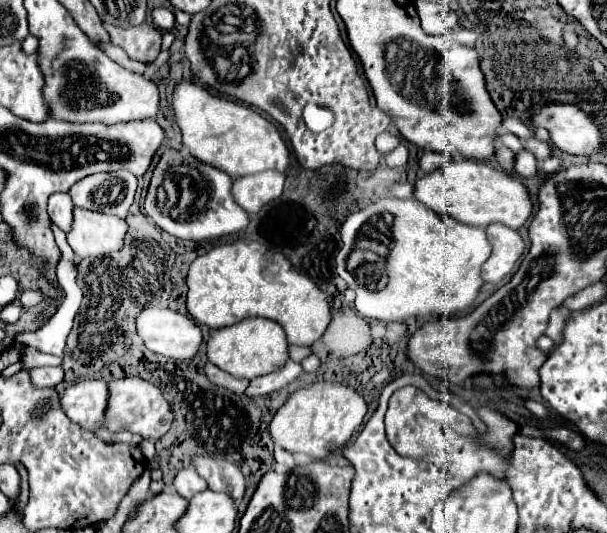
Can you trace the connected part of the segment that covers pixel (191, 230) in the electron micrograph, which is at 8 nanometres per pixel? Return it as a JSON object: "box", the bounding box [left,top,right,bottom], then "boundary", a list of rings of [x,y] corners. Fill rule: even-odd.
{"box":[144,150,248,240],"boundary":[[[164,150],[154,170],[144,208],[162,230],[182,240],[214,240],[236,234],[248,226],[248,214],[232,196],[232,178],[196,160],[188,152]]]}

